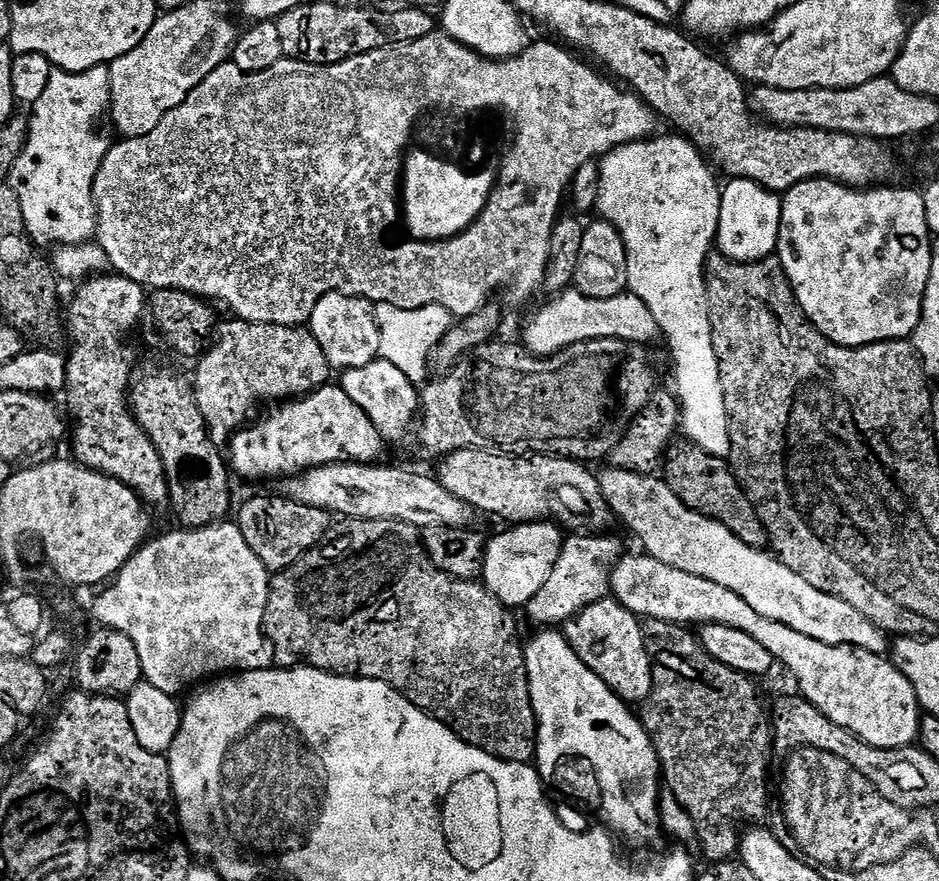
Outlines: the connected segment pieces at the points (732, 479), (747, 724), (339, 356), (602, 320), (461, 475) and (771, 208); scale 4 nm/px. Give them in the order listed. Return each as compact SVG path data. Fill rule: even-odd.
M684 442L681 448L676 446L671 449L670 455L663 465L662 476L670 486L670 490L674 490L676 497L687 508L693 508L695 512L701 512L703 516L709 516L712 520L722 522L751 548L764 548L768 544L768 531L758 518L750 498L736 480L736 475L732 473L727 459L712 456L696 444Z
M649 619L643 621L642 627L646 650L652 659L652 692L649 694L646 707L643 709L645 712L642 712L642 723L648 732L648 736L652 739L652 744L656 747L656 753L660 759L662 780L667 791L672 792L674 798L678 798L678 802L682 802L686 814L690 814L690 818L694 818L698 848L704 851L704 856L708 862L720 864L724 860L733 859L739 853L742 832L740 823L745 820L748 826L756 826L764 822L768 816L768 755L772 752L772 744L774 745L774 724L770 719L769 709L768 712L764 709L764 700L760 697L759 690L756 689L757 681L744 672L739 672L722 662L718 662L700 645L699 635L695 631L689 630L683 624L671 624L670 622Z
M341 292L326 294L318 306L314 306L310 330L333 369L366 366L379 357L380 327L376 321L376 310L371 300L363 300L361 296L347 296Z
M569 290L559 293L532 321L524 332L523 347L533 356L553 356L566 345L577 344L583 340L614 336L618 340L628 340L631 344L651 345L651 340L658 336L654 314L637 296L625 294L614 298L595 300L582 293ZM564 312L568 315L568 333L564 336Z
M467 448L452 452L439 461L440 484L454 494L454 498L462 498L475 508L477 513L488 516L501 516L509 525L535 524L537 522L555 522L568 530L587 530L596 534L614 520L606 498L600 489L597 473L588 472L589 465L578 460L565 460L563 456L542 456L529 454L526 456L502 456L494 452L484 452L481 448Z
M732 178L720 196L720 221L714 224L714 244L726 260L749 264L773 255L780 233L781 197L753 180Z

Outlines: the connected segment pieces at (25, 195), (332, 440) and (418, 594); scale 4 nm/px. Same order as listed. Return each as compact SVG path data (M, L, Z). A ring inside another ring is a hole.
M99 64L85 72L61 72L53 71L49 85L46 86L46 91L42 93L42 98L38 98L38 102L31 105L30 119L28 121L28 141L22 150L22 154L18 158L18 162L14 162L14 170L10 177L12 188L18 194L18 202L22 202L22 218L26 222L28 232L32 235L32 239L37 245L45 246L44 244L52 244L51 246L59 246L66 244L87 244L96 235L96 200L92 197L92 187L96 181L98 170L102 166L102 162L106 158L110 147L110 140L100 136L100 132L96 129L96 123L100 119L107 117L110 112L112 102L112 74L109 65Z
M329 382L306 396L293 398L273 407L272 410L261 424L253 423L239 429L230 441L231 471L235 475L237 472L244 480L272 480L275 476L295 478L310 468L321 468L327 464L341 462L374 464L381 459L380 455L386 447L383 434L378 430L378 426L374 426L374 422L370 422L366 410L362 410L362 406L358 406L358 402L354 402L354 398L350 398L350 394L346 394L346 390L336 382Z
M341 519L339 522L333 523L328 535L324 541L314 550L310 550L302 558L298 558L298 562L294 562L289 568L275 573L271 577L268 585L268 601L266 602L266 614L264 615L264 634L267 643L270 645L271 651L274 653L274 660L281 668L295 668L303 662L309 668L317 668L323 672L332 672L336 676L359 676L365 680L377 680L383 684L391 684L395 692L400 692L414 706L421 708L423 712L429 713L441 720L451 732L458 738L462 738L470 746L474 746L478 750L482 750L486 754L490 754L499 760L509 760L515 764L532 764L536 758L536 715L534 714L534 706L530 698L530 686L528 685L528 671L526 670L526 662L524 661L524 644L520 640L520 632L516 629L516 620L513 609L508 608L502 602L498 602L498 598L494 598L494 594L490 594L490 590L485 588L483 583L476 580L463 580L462 578L454 578L450 574L446 574L442 570L438 570L434 566L434 562L430 562L430 558L424 549L421 529L416 528L412 524L407 524L401 520L350 520Z

